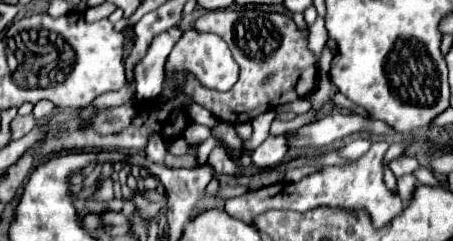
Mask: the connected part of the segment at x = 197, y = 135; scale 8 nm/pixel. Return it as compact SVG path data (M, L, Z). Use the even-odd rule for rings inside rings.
M195 124L189 126L183 134L183 138L189 142L189 144L201 144L203 140L207 140L211 136L211 130L207 126L201 126L201 124Z

